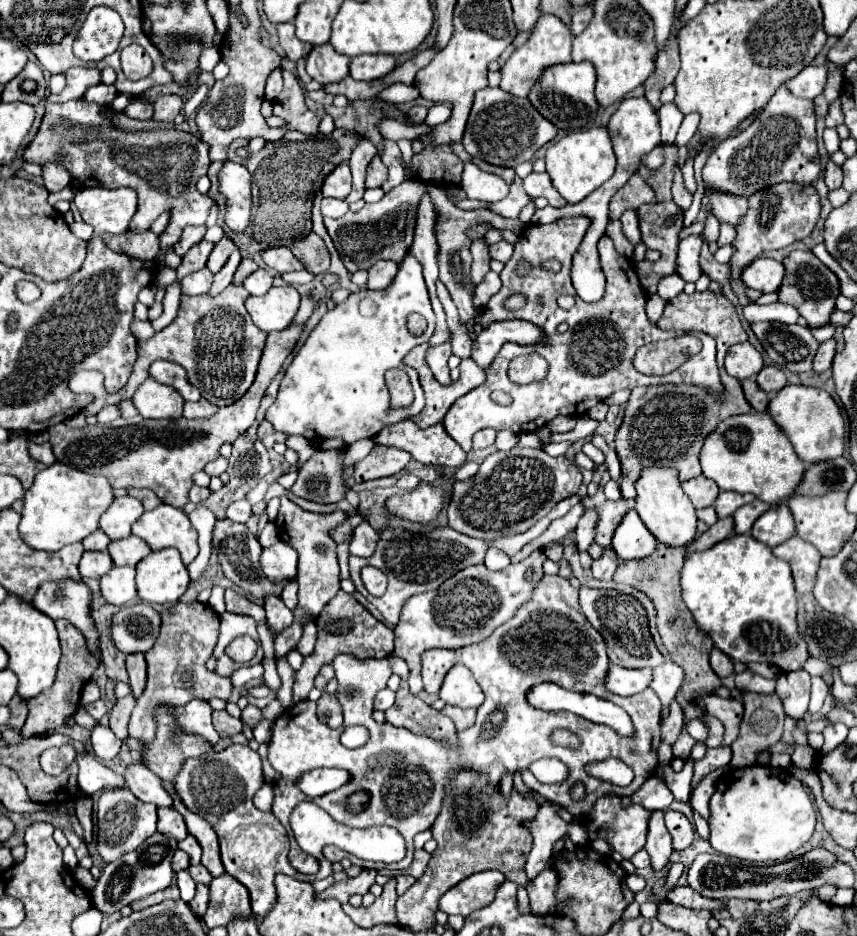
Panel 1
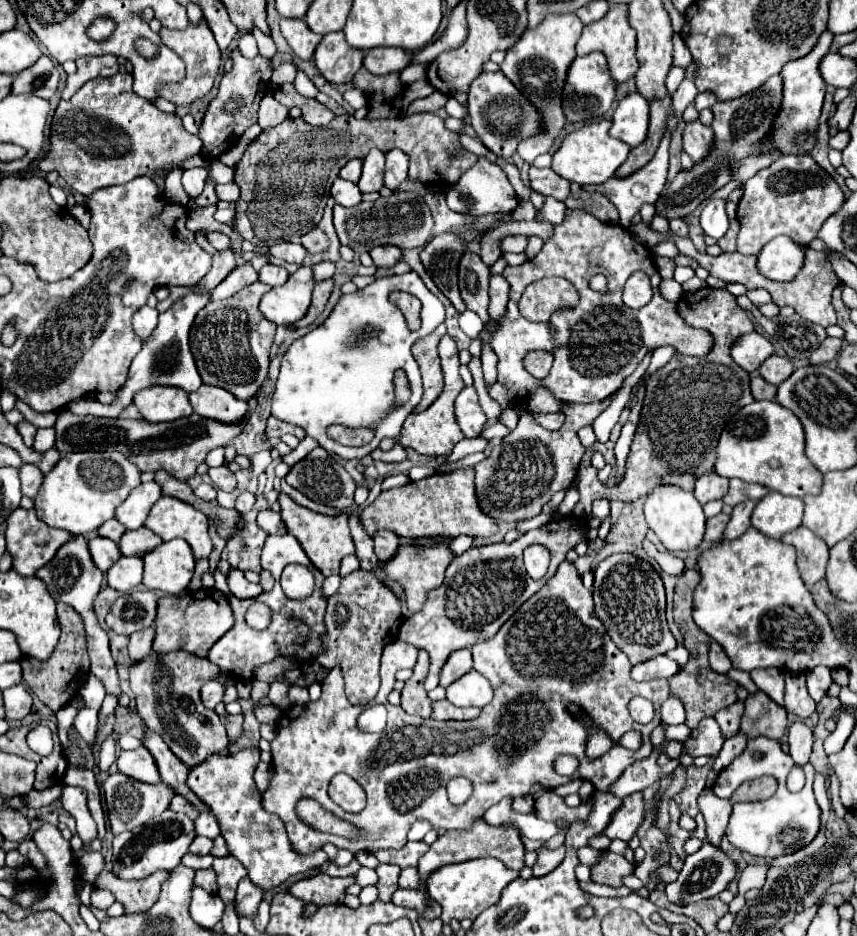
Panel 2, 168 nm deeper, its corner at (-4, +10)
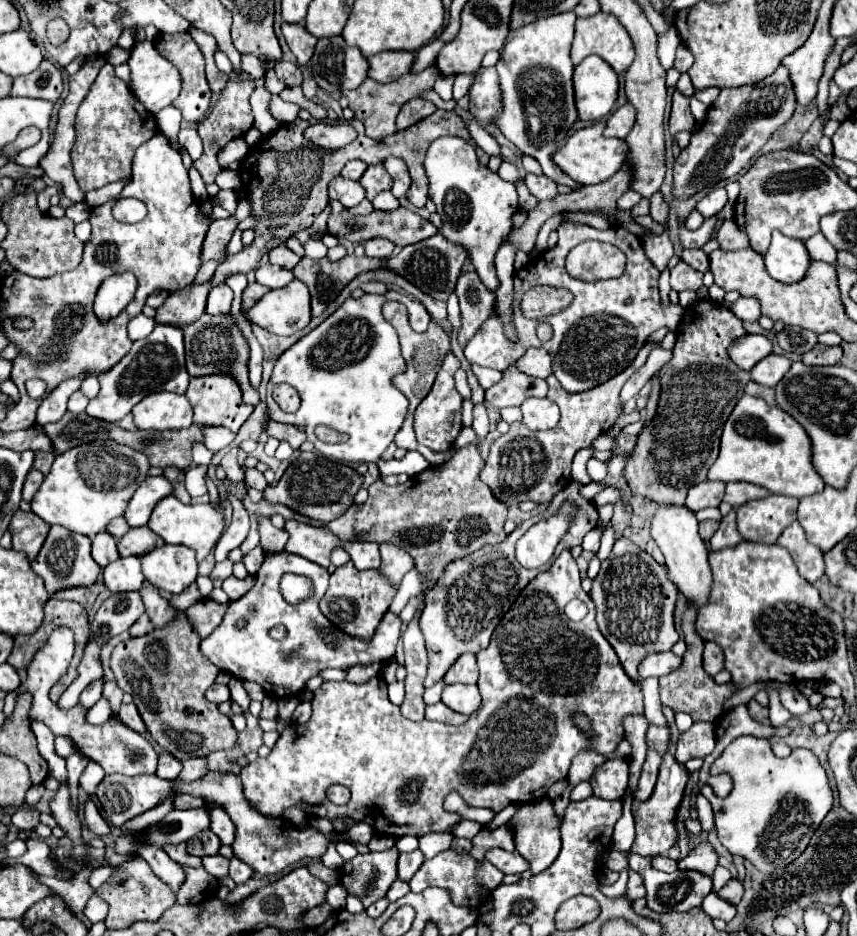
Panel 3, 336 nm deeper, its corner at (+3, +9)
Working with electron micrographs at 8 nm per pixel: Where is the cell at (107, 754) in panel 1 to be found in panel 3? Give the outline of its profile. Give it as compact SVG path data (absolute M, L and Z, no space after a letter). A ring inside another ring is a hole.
M89 763L87 769L83 771L79 783L91 795L91 793L95 793L95 787L101 783L103 777L105 777L105 771L101 771L101 767L97 767L97 763Z

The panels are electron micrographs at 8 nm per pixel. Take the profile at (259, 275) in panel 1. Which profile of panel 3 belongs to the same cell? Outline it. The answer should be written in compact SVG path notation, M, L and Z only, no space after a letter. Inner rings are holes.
M265 263L265 265L259 265L255 269L255 275L257 275L257 281L269 289L281 289L285 287L291 279L293 279L293 273L289 269L283 269L283 267L277 267L273 263Z

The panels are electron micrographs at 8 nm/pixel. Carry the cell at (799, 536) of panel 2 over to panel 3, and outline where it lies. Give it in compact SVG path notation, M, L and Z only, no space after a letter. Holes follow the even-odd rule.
M797 521L791 523L781 533L781 537L777 539L777 543L791 553L791 557L793 557L797 569L799 569L799 575L805 581L815 583L823 575L823 571L825 571L823 551L807 541L805 531L803 531L803 527Z

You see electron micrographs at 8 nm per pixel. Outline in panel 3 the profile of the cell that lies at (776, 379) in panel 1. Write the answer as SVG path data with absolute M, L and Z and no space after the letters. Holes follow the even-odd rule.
M767 355L765 359L761 359L753 369L751 369L751 379L759 385L765 387L775 387L783 375L789 371L791 361L783 355Z

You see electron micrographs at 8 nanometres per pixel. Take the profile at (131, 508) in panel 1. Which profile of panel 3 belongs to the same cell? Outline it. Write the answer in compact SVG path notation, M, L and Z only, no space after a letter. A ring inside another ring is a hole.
M149 477L139 485L135 495L131 497L123 517L129 527L143 527L149 521L149 515L159 499L171 495L171 483L165 477Z

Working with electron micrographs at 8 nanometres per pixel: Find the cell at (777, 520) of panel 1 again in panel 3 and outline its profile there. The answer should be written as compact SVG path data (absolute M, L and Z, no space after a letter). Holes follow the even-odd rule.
M769 495L749 501L737 509L737 527L743 539L757 543L775 543L787 525L797 519L795 497Z

